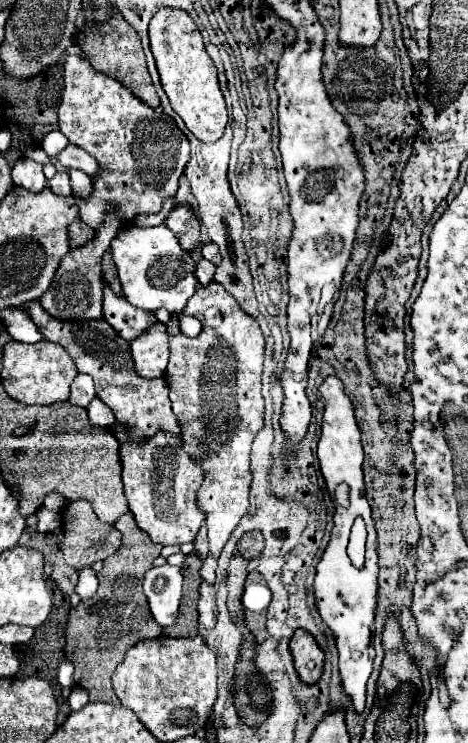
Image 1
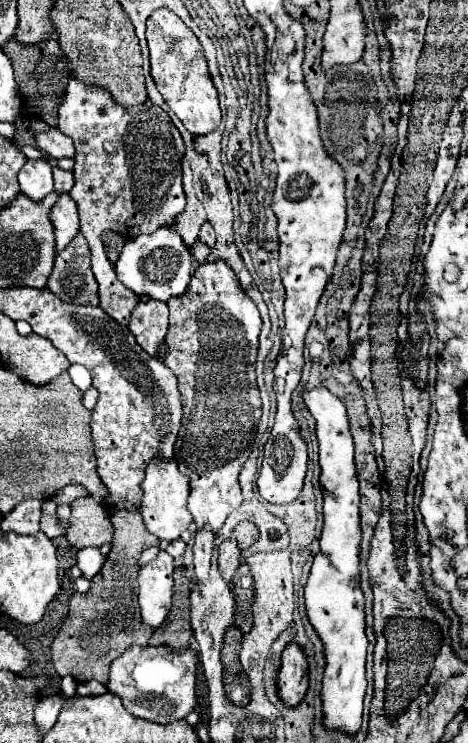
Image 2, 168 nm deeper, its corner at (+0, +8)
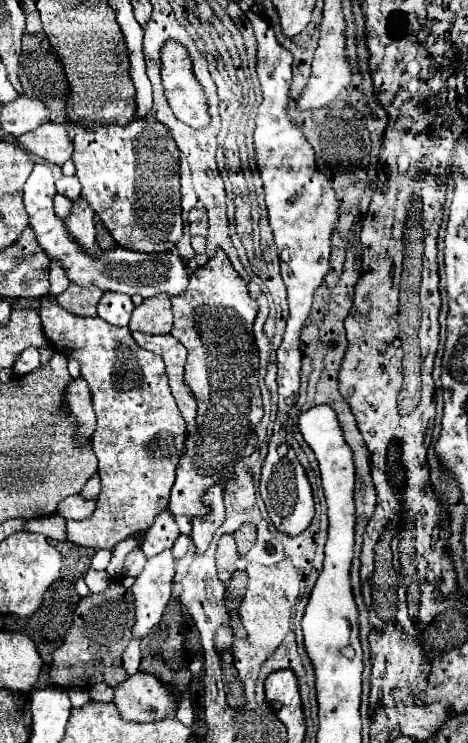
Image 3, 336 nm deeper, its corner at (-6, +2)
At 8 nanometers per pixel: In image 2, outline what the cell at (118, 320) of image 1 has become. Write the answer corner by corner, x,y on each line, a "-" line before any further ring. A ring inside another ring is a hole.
71,78
67,84
67,94
59,106
59,130
67,134
75,144
75,186
71,188
71,198
79,208
81,234
87,238
91,251
91,268
99,284
99,308
103,308
113,320
127,326
133,308
139,302
139,296
125,288
115,272
109,266
109,259
101,242
101,232
111,230
131,240
139,234
153,234
161,226
171,226
179,214
185,210
185,194
181,186
181,158
185,152
183,140
169,114
155,106
155,110
145,110
143,106
123,108
113,104
113,98
103,88
83,84
77,78

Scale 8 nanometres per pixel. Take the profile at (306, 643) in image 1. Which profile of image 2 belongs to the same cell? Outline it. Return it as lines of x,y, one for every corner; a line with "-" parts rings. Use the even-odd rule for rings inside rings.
289,644
281,656
281,668
277,674
277,694
279,700
293,708
307,692
307,660
297,644

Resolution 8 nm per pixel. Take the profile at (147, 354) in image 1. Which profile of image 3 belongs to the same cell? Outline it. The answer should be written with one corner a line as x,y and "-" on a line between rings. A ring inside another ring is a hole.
167,294
143,300
143,304
133,310
129,322
129,328
133,332
143,334
169,334
171,326
173,316
171,316
171,300
167,298

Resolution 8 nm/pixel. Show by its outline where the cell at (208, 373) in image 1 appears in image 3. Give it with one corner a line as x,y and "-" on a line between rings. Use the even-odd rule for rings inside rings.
219,250
205,266
197,268
189,278
189,288
183,294
171,298
171,302
175,316
171,334
187,348
185,384
197,398
197,430
195,434
187,434
189,438
185,440
185,452
177,466
177,480
171,490
169,510
173,510
175,516
183,514
187,518
203,518
211,512
211,508
203,502
203,496
209,492
209,488
215,484
225,488
235,478
235,462
249,458
257,448
255,424
261,422
263,402
257,386
259,350
253,336
253,322
257,318
259,306
249,296
243,278
235,272
223,250

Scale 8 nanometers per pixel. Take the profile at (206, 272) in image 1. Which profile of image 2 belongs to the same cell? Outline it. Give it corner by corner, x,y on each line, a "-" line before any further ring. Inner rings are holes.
195,240
195,244
191,246
191,254
193,254
193,258
197,262
205,262
207,256
209,256
209,252
211,252
211,248
207,244
203,244
201,240

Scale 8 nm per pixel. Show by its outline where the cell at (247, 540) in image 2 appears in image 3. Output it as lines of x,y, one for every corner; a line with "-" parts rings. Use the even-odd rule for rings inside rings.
243,524
235,534
235,542
237,542
237,550
239,554
247,554
251,550
251,546
255,544
255,538
257,538
257,530
253,524

